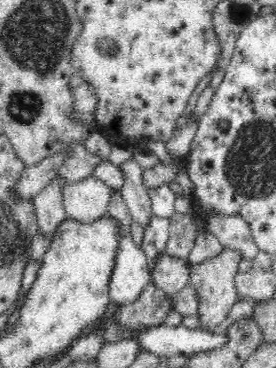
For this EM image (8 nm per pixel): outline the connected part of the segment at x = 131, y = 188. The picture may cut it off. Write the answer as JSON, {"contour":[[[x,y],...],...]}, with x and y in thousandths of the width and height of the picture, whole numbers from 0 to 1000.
{"contour":[[[478,427],[435,448],[435,462],[453,476],[449,500],[435,516],[438,538],[467,565],[482,601],[507,603],[522,620],[536,611],[536,590],[551,582],[540,514],[525,503],[514,476],[522,459]]]}

